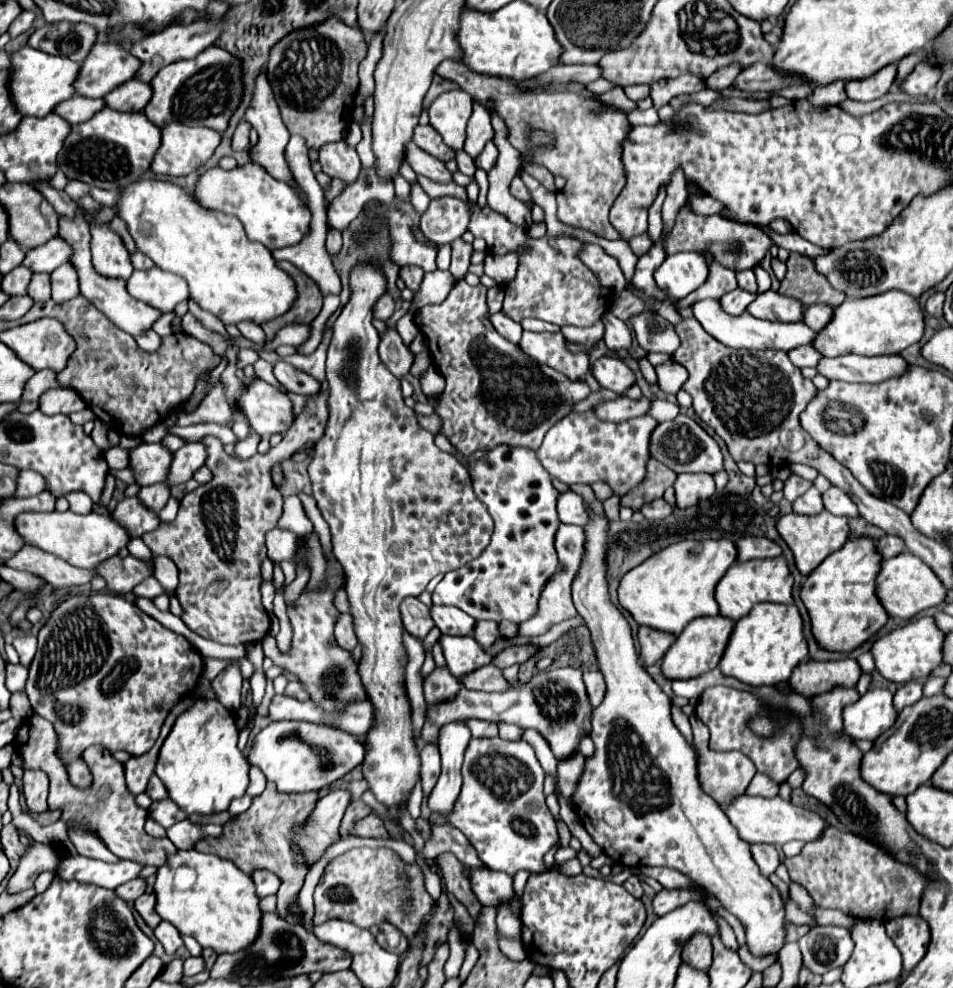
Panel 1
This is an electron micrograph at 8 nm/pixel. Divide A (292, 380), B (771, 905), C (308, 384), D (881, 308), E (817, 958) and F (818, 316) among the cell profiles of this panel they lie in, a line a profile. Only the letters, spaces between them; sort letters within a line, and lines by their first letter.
A C
B
D
E
F

